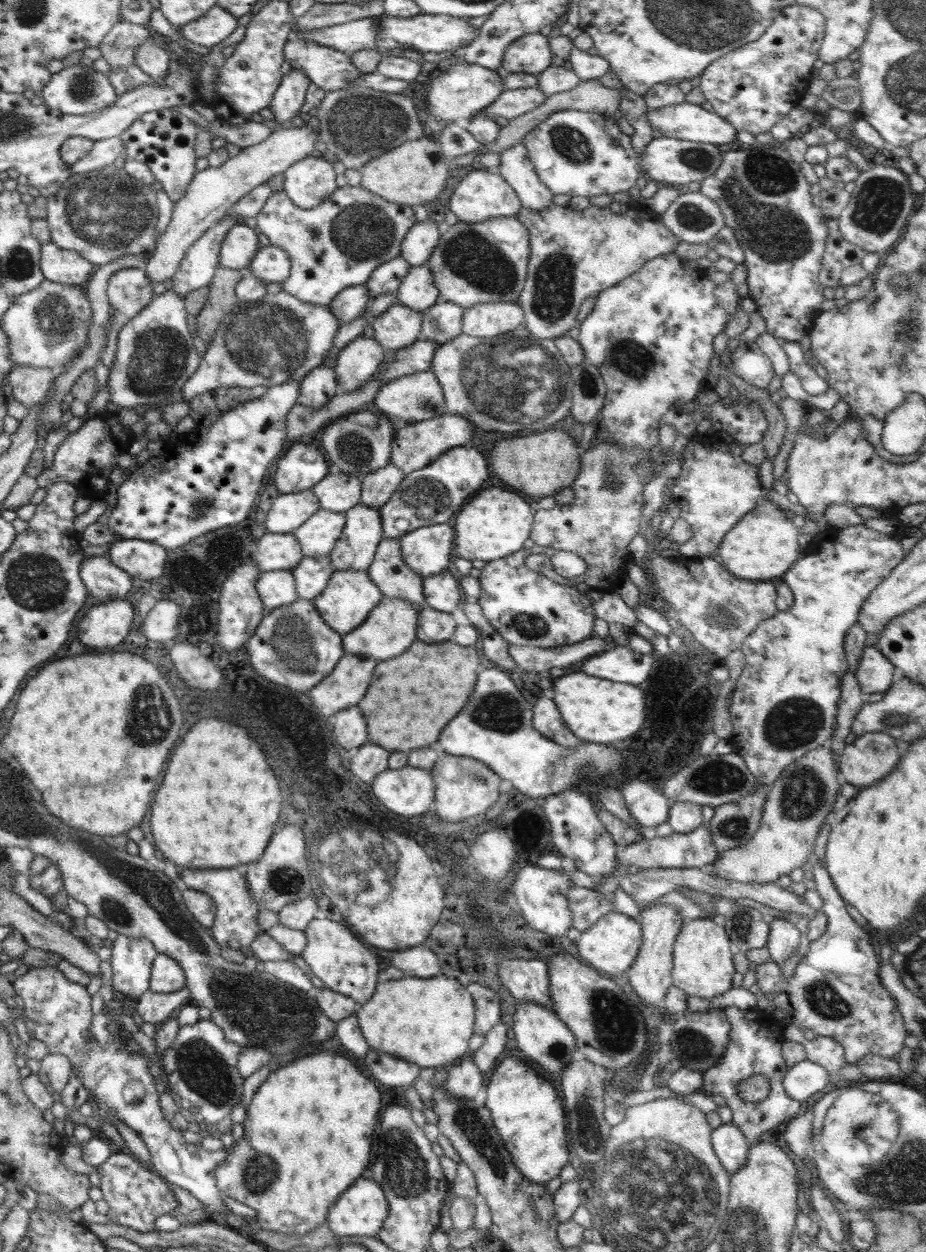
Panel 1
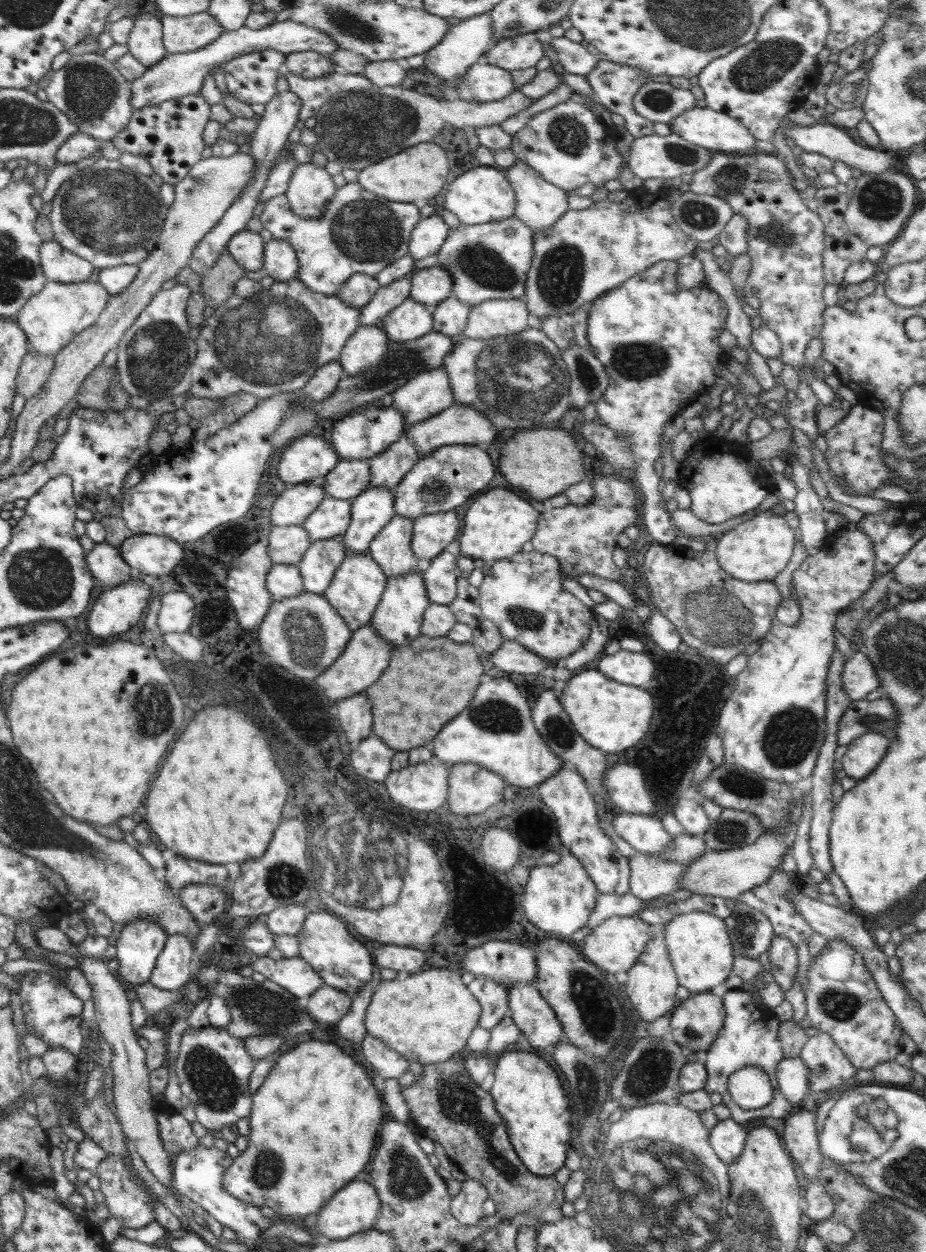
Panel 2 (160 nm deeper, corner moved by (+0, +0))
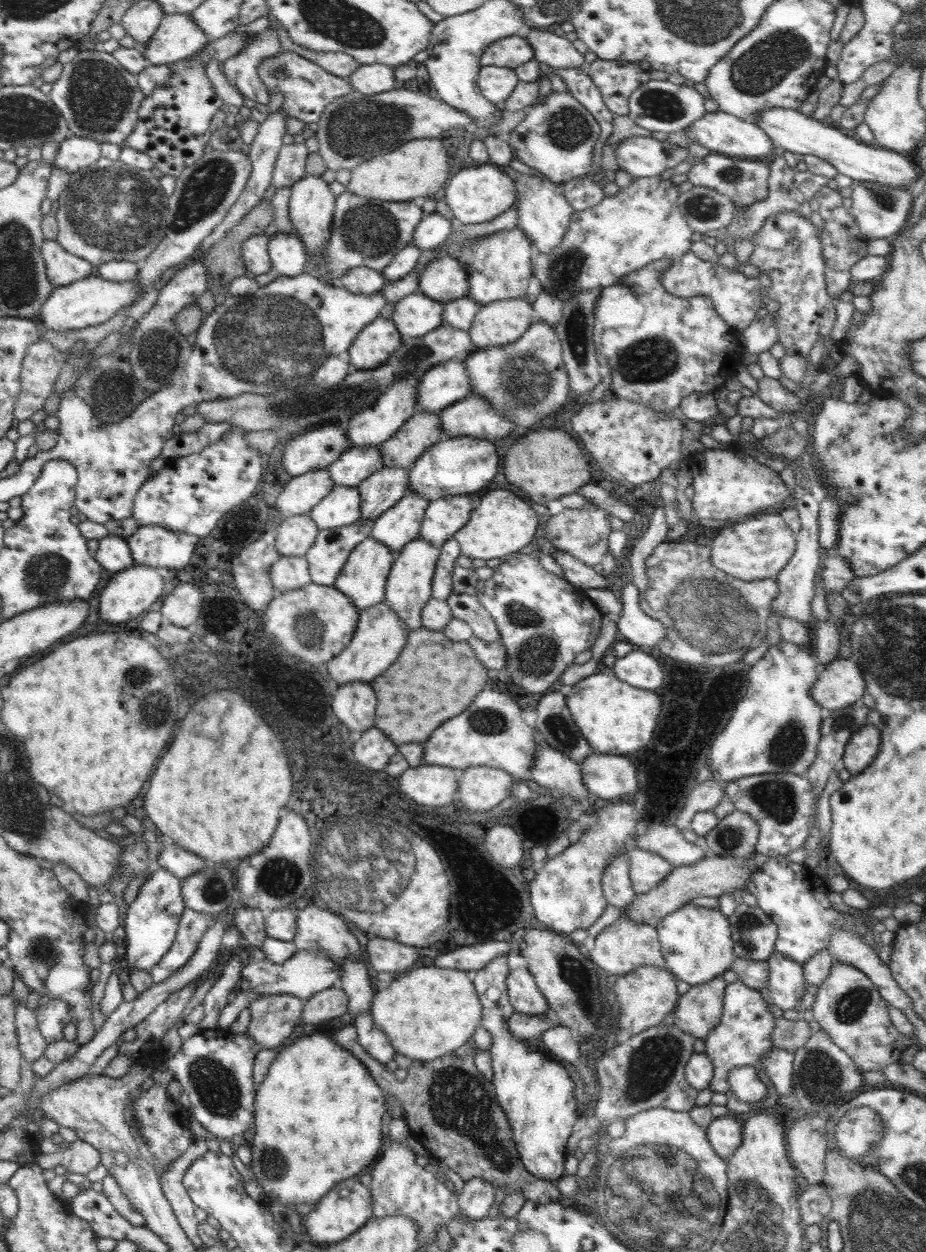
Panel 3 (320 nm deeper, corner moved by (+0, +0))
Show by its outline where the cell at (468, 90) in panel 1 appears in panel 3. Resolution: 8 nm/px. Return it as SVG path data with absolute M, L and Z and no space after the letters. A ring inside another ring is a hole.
M481 66L477 85L480 92L495 105L503 103L512 94L519 78L513 69L500 66Z

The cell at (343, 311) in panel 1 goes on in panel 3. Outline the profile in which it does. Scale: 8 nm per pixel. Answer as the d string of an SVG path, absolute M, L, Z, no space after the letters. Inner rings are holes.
M359 266L347 270L338 280L338 285L346 288L352 294L370 296L379 293L384 289L384 282L381 271Z

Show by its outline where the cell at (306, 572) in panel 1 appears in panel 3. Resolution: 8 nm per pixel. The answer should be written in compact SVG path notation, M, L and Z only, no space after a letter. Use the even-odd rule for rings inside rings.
M358 519L348 526L322 529L305 555L312 583L333 586L352 550L371 535L372 521Z

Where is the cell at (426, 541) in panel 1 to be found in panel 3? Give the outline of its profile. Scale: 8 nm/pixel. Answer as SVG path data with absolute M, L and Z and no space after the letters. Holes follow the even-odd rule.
M452 495L431 500L426 507L419 537L441 548L469 521L472 512L470 495Z

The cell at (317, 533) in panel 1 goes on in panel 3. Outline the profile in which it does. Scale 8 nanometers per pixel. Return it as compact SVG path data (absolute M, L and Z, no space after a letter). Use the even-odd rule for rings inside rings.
M334 485L310 512L319 530L348 526L361 518L361 496L357 487Z

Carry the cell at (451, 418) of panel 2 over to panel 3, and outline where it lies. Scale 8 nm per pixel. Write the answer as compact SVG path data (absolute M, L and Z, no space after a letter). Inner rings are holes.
M468 393L463 400L440 411L438 420L446 439L470 436L494 442L504 438L508 432L518 432L515 424L502 419L496 410L492 410L488 400L478 398L474 393Z

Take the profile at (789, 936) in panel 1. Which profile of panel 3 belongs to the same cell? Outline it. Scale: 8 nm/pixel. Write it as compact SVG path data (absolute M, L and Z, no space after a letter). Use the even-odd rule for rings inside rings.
M774 952L768 959L767 966L769 975L766 986L771 996L769 1002L783 1011L794 1009L805 992L802 965Z

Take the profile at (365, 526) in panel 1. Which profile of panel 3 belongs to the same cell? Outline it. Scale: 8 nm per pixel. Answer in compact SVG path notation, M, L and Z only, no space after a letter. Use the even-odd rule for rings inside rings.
M383 467L364 478L357 489L361 496L360 519L374 522L409 491L408 472Z

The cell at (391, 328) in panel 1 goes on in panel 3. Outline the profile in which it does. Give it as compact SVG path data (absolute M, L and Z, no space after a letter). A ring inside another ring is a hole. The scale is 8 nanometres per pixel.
M420 292L397 300L390 320L402 337L418 338L443 324L443 303Z

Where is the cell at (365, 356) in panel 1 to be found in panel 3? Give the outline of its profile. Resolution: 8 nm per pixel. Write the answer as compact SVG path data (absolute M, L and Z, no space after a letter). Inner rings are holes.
M376 317L357 334L349 348L352 369L378 368L400 346L401 337L390 319Z

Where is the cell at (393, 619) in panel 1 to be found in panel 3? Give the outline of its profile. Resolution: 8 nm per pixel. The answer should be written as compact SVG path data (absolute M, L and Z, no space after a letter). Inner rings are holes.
M420 537L396 554L385 586L385 600L389 607L396 611L397 617L409 630L416 630L423 626L421 612L425 602L432 597L432 581L435 573L436 561L440 554L440 548L424 542Z

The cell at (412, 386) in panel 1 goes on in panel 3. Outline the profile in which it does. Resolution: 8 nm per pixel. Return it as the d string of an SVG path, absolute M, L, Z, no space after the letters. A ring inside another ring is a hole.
M465 362L437 363L420 376L416 406L422 412L439 413L471 392Z

